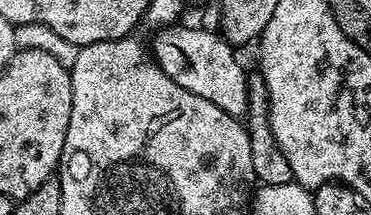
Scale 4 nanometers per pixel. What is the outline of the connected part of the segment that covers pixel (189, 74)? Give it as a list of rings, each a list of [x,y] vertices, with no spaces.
[[[183,24],[164,25],[154,30],[155,38],[149,41],[149,48],[161,71],[165,71],[173,83],[185,87],[185,91],[193,91],[193,95],[201,95],[201,99],[217,103],[221,111],[240,119],[246,118],[249,77],[243,74],[243,65],[235,58],[236,50],[210,28],[194,29]]]

